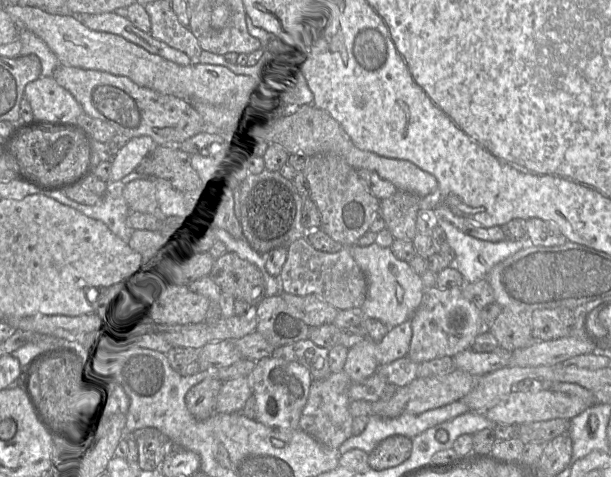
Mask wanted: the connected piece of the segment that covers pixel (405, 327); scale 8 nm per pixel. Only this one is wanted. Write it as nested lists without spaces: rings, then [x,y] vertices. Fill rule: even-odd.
[[[410,320],[405,321],[393,328],[376,346],[376,359],[379,365],[391,363],[408,355],[412,338],[412,327]]]

